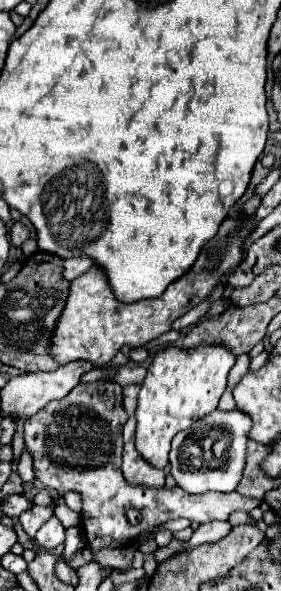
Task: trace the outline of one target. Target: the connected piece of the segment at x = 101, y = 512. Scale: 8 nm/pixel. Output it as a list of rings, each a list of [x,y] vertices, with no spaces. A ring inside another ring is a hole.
[[[91,382],[79,384],[65,398],[49,402],[39,414],[27,418],[23,426],[23,438],[35,460],[35,476],[39,482],[57,490],[57,494],[77,490],[83,496],[81,524],[91,550],[123,548],[139,532],[155,530],[169,520],[187,518],[203,524],[227,520],[235,510],[249,512],[259,506],[259,500],[243,498],[239,492],[189,494],[179,486],[149,488],[129,484],[121,472],[125,422],[127,412],[123,408],[121,386],[117,382]],[[131,508],[141,512],[141,522],[135,526],[127,520],[127,510]]]

